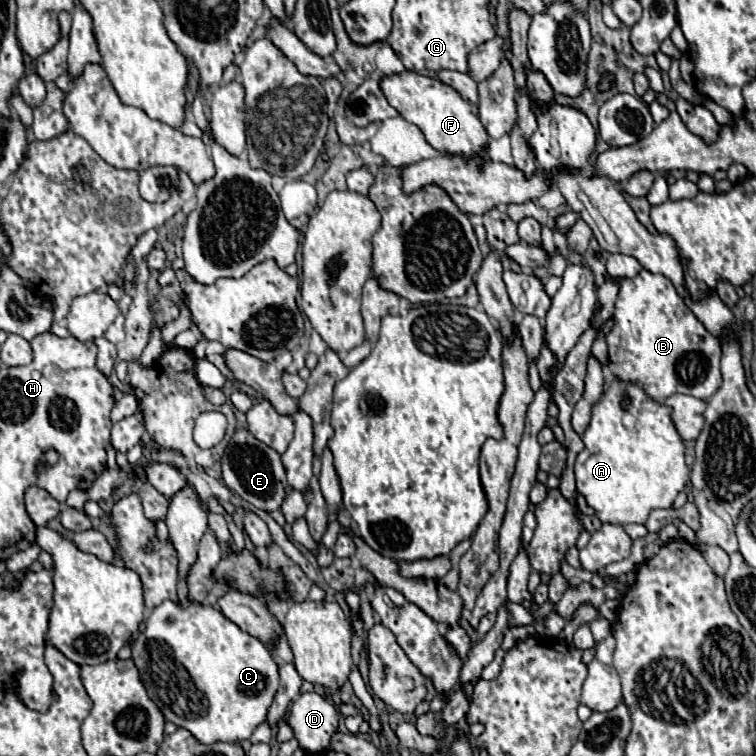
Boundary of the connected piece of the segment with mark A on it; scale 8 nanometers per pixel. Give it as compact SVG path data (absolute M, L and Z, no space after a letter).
M614 377L602 397L594 403L592 419L582 435L582 441L586 447L578 453L574 465L576 487L602 523L646 523L652 509L672 507L676 495L690 479L690 471L684 463L684 443L672 423L672 407L654 401L636 383Z

